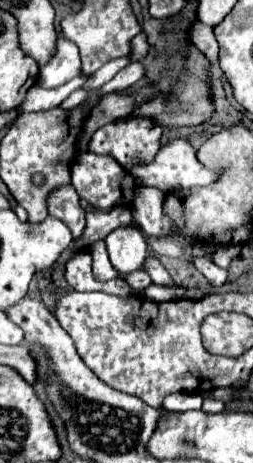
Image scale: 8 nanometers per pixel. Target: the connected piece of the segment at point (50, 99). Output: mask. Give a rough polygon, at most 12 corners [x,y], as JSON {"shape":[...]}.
{"shape":[[87,76],[51,88],[33,86],[21,110],[41,112],[59,106]]}

